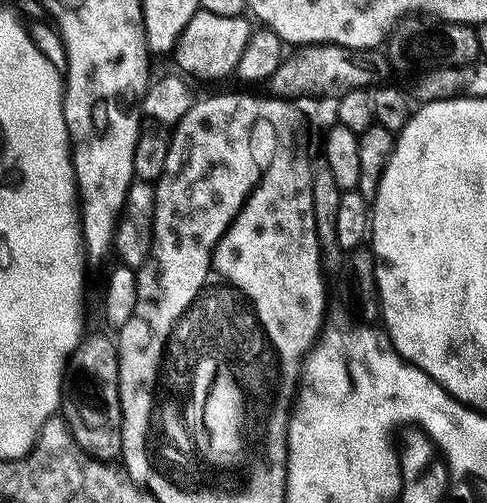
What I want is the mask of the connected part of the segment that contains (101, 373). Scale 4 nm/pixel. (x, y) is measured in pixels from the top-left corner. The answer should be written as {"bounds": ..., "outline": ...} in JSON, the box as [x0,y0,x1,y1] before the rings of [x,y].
{"bounds":[62,334,122,461],"outline":[[[85,334],[68,359],[64,368],[62,388],[62,418],[68,423],[68,430],[75,437],[77,445],[93,459],[116,461],[122,449],[122,413],[120,412],[120,353],[115,342],[104,335]]]}

